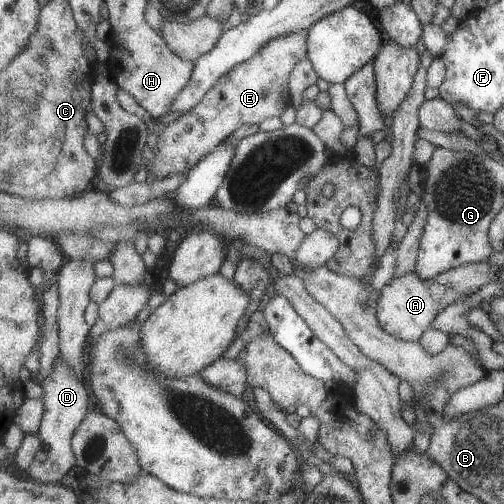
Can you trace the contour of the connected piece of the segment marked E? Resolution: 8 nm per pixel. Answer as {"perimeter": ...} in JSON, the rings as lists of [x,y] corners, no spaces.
{"perimeter":[[[309,29],[272,38],[252,59],[237,64],[224,74],[193,110],[169,123],[157,139],[155,160],[149,173],[155,180],[189,172],[216,146],[246,124],[261,124],[271,116],[281,116],[291,105],[290,76],[303,59],[309,59]]]}

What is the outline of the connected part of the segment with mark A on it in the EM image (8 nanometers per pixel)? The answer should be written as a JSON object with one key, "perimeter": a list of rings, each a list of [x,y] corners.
{"perimeter":[[[485,261],[482,263],[462,264],[437,274],[435,278],[423,280],[415,271],[403,276],[393,276],[382,288],[378,302],[380,325],[393,336],[404,341],[417,341],[432,326],[441,311],[460,299],[476,293],[480,288],[495,280],[500,266]]]}

